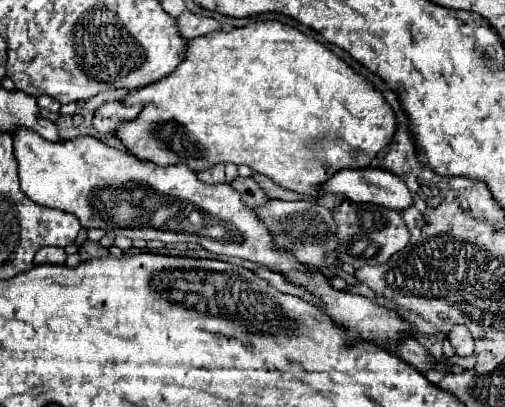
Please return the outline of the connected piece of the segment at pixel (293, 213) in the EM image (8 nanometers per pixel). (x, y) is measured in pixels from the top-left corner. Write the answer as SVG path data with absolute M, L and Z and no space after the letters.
M266 200L266 204L254 208L260 222L268 228L276 248L280 252L292 254L302 264L312 264L318 268L326 268L336 264L336 224L332 220L332 212L318 202L302 200L302 202L282 202L282 200Z

